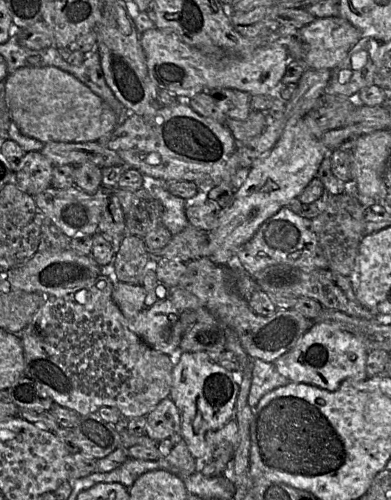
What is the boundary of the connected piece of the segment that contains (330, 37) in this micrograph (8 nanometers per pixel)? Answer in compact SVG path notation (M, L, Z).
M340 16L315 18L299 29L304 45L303 63L307 69L332 70L359 40L358 30Z

